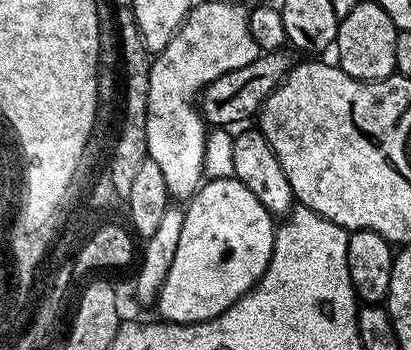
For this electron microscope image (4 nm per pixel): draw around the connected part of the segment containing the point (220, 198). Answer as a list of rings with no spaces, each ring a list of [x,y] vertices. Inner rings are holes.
[[[206,179],[202,186],[198,188],[198,192],[192,196],[185,204],[184,210],[184,230],[180,233],[180,242],[176,244],[176,257],[172,257],[172,265],[168,269],[168,277],[164,277],[164,285],[158,290],[156,300],[156,308],[163,320],[167,323],[199,323],[200,321],[208,321],[214,319],[220,313],[224,313],[232,306],[242,295],[246,295],[254,286],[262,279],[262,274],[268,269],[268,261],[272,257],[272,249],[274,248],[274,233],[276,230],[275,216],[271,215],[268,209],[260,203],[252,190],[248,189],[240,180],[233,179]]]

